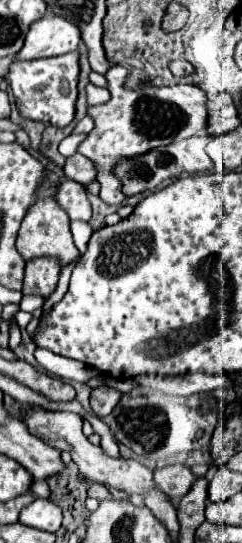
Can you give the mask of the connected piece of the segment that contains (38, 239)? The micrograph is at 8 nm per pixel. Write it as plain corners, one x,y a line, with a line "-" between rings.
48,172
48,174
50,174
48,182
40,188
40,200
30,208
30,212
26,214
26,218
22,222
22,228
18,234
18,250
24,256
24,260
36,258
36,256
58,256
62,260
62,266
66,266
68,262
72,262
78,256
78,248
74,246
74,240
72,240
68,214
52,198
56,182
60,182
60,178
52,172

